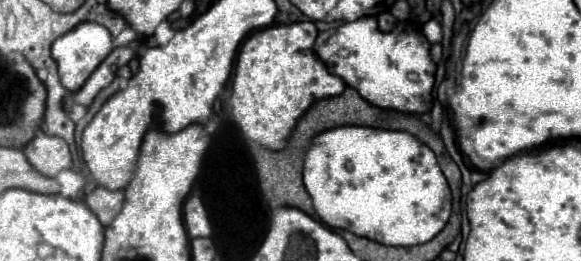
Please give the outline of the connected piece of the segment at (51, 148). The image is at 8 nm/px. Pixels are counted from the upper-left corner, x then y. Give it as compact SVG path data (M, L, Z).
M36 134L26 146L24 154L28 162L44 176L54 178L60 170L66 170L72 166L70 148L62 138L48 136L48 134Z

